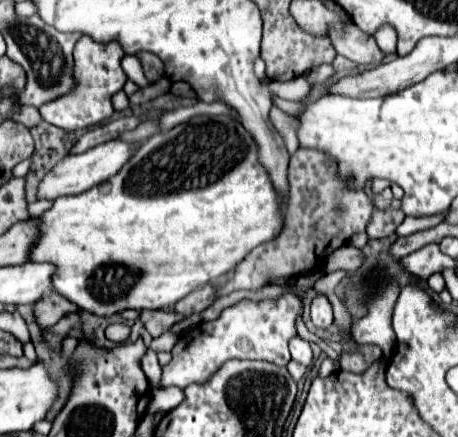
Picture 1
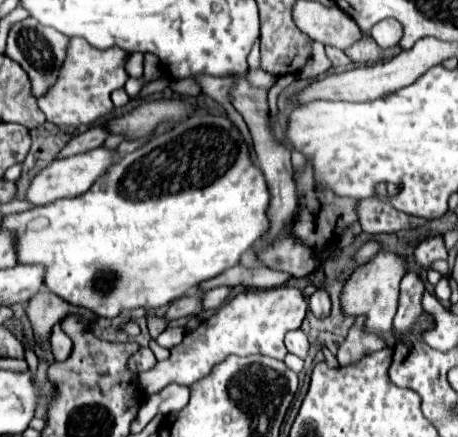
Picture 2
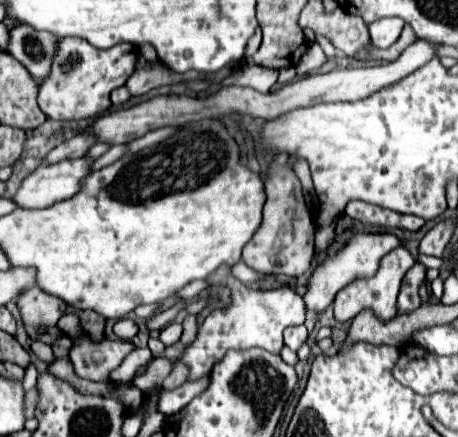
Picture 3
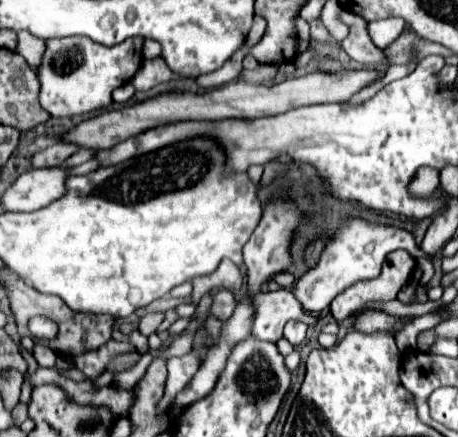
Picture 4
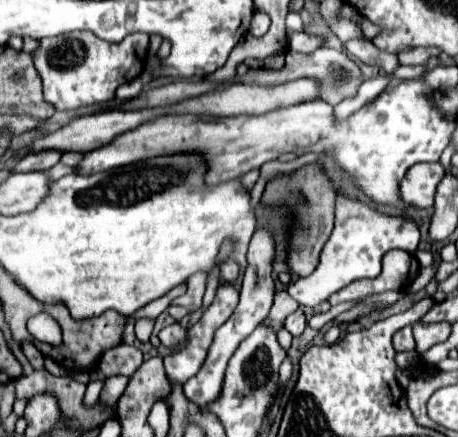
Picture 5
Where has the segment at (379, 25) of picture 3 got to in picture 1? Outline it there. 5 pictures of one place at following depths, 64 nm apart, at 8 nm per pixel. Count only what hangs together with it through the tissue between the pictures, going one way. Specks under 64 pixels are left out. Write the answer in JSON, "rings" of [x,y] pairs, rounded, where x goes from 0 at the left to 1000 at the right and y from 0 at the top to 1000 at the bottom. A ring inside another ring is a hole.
{"rings":[[[830,64],[830,73],[821,73],[817,78],[817,87],[821,87],[821,96],[825,96],[825,105],[830,105],[830,114],[847,128],[847,124],[865,124],[865,73],[856,69],[856,64]]]}

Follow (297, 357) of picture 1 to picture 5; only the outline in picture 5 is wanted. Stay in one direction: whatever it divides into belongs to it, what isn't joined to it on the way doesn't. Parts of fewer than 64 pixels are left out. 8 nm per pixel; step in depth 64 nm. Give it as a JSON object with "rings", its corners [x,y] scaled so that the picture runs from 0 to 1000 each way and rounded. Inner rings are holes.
{"rings":[[[651,709],[651,714],[633,719],[633,723],[624,728],[620,751],[624,751],[642,773],[655,773],[655,769],[659,769],[659,760],[664,760],[664,751],[668,751],[668,728],[664,728],[659,709]]]}

